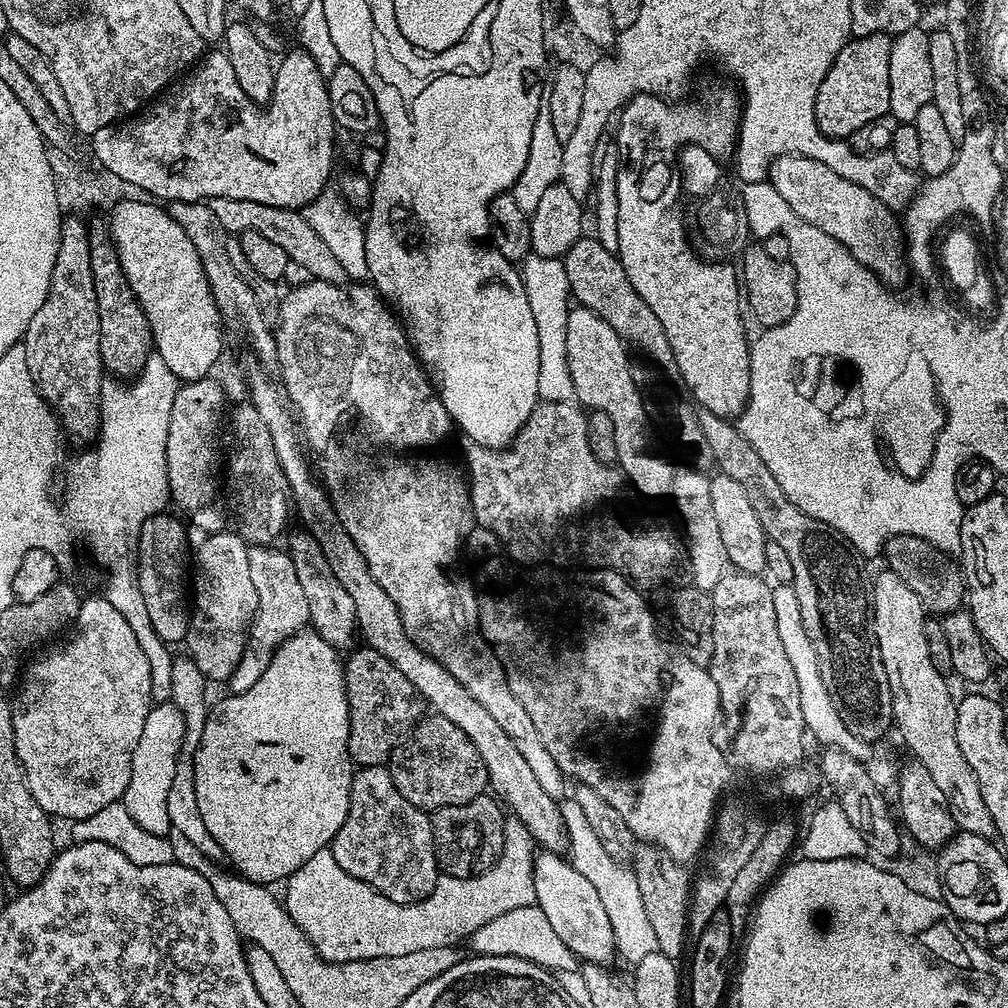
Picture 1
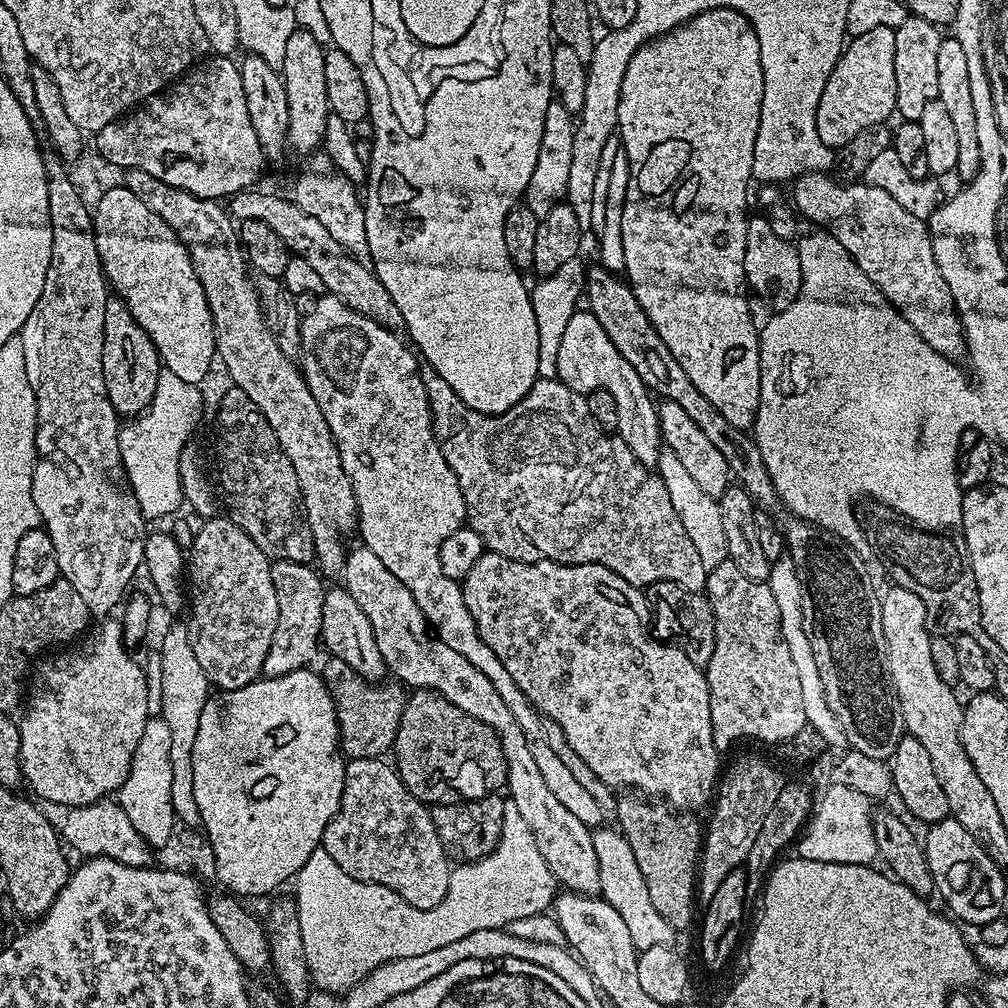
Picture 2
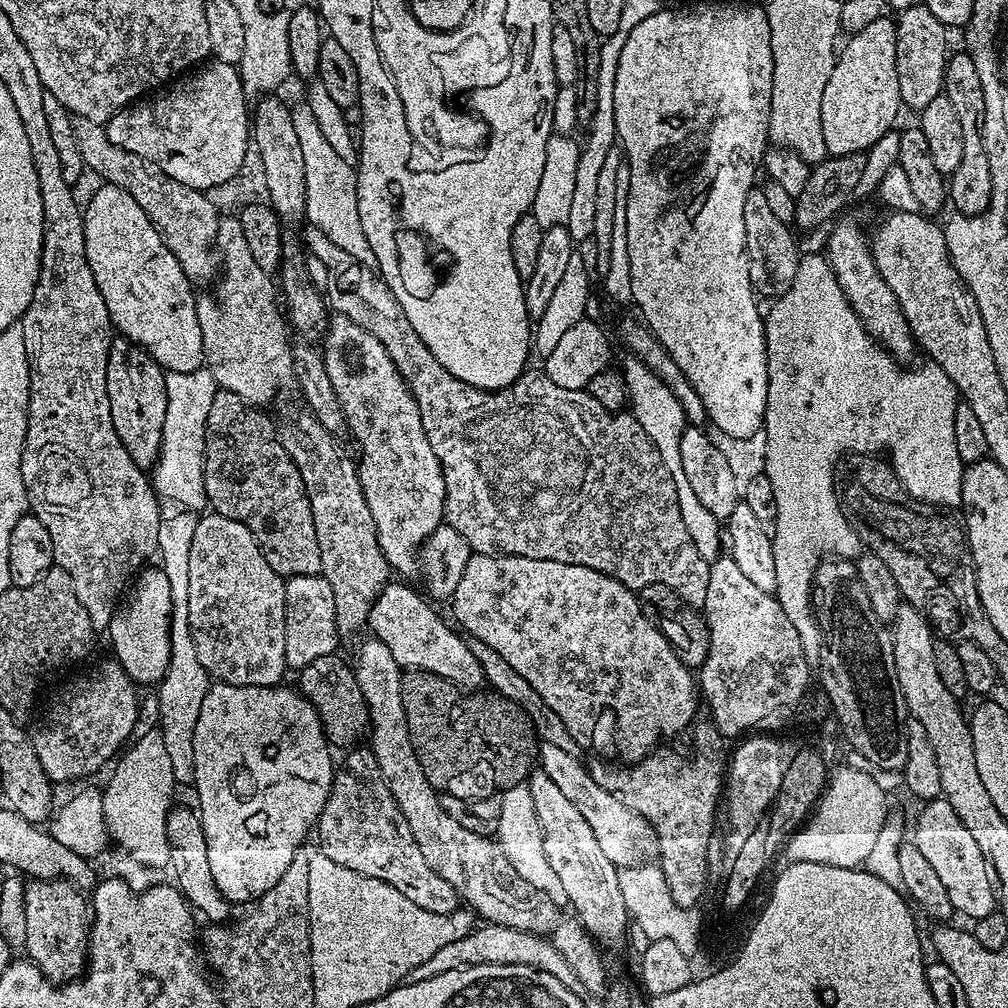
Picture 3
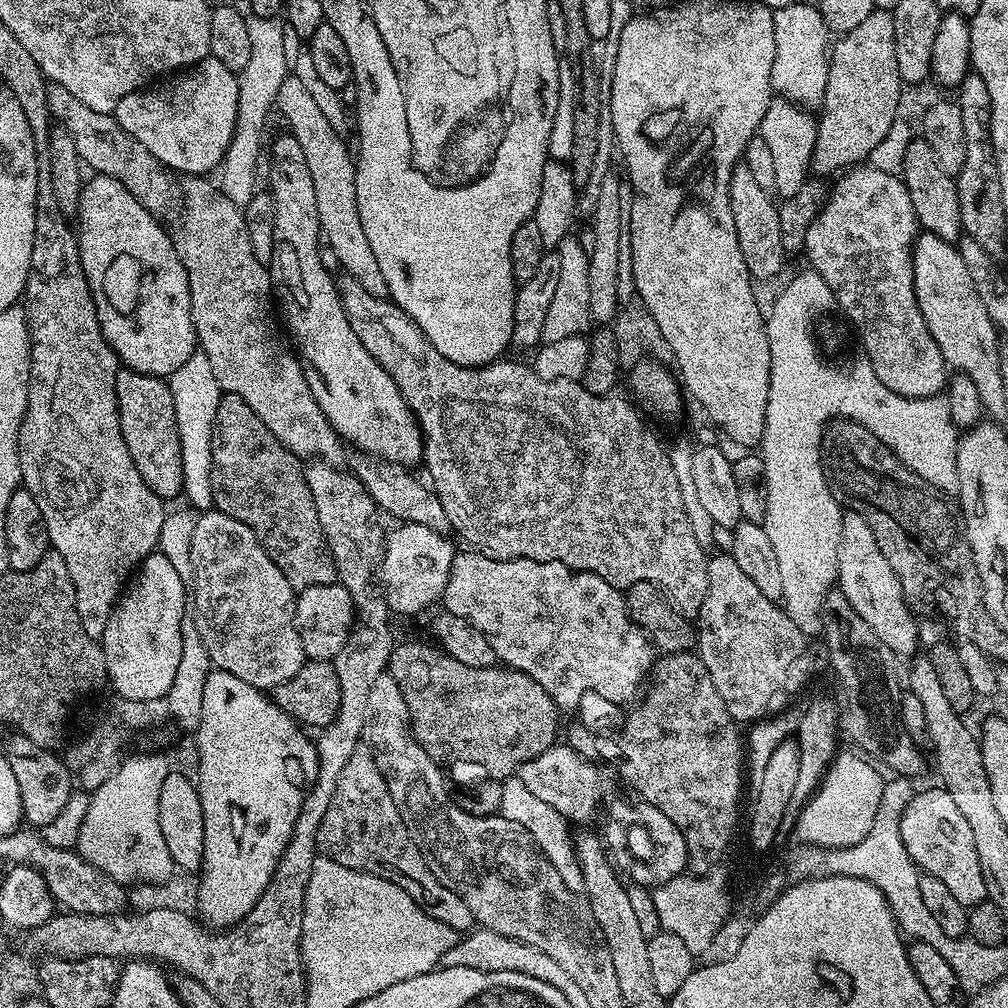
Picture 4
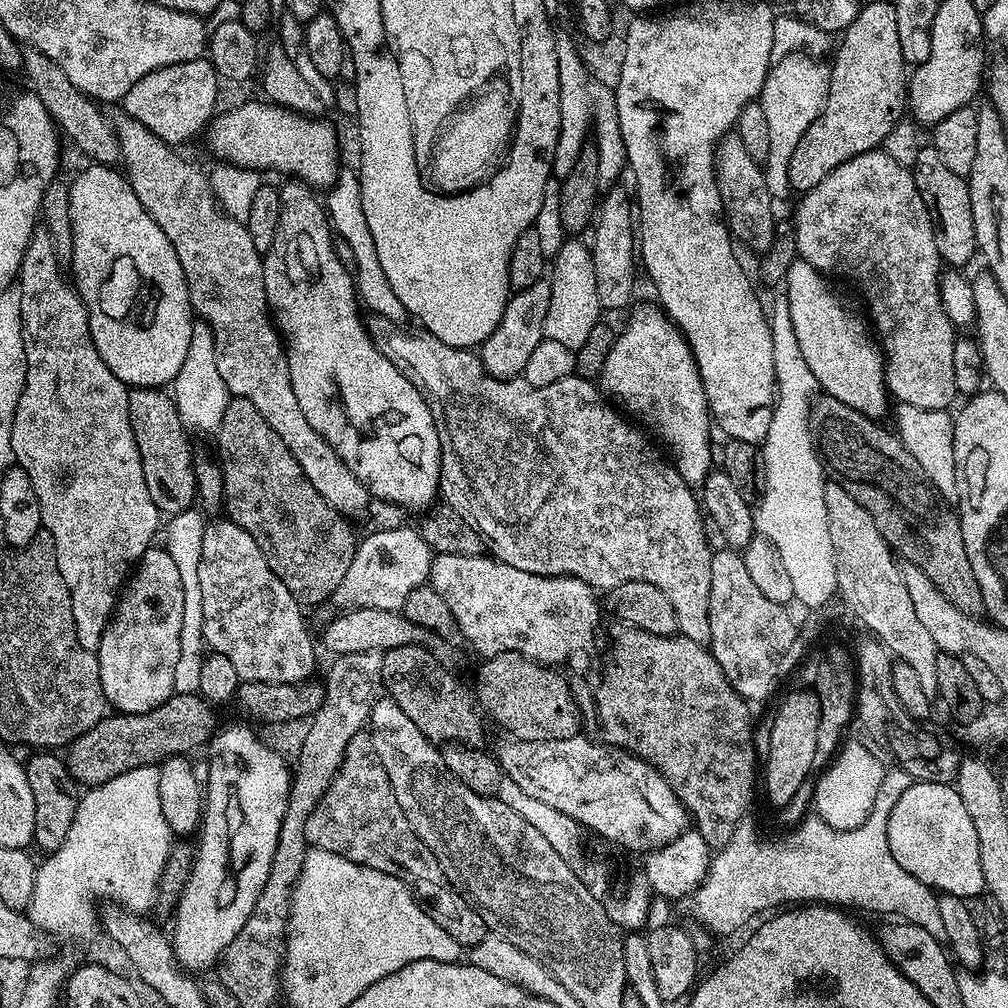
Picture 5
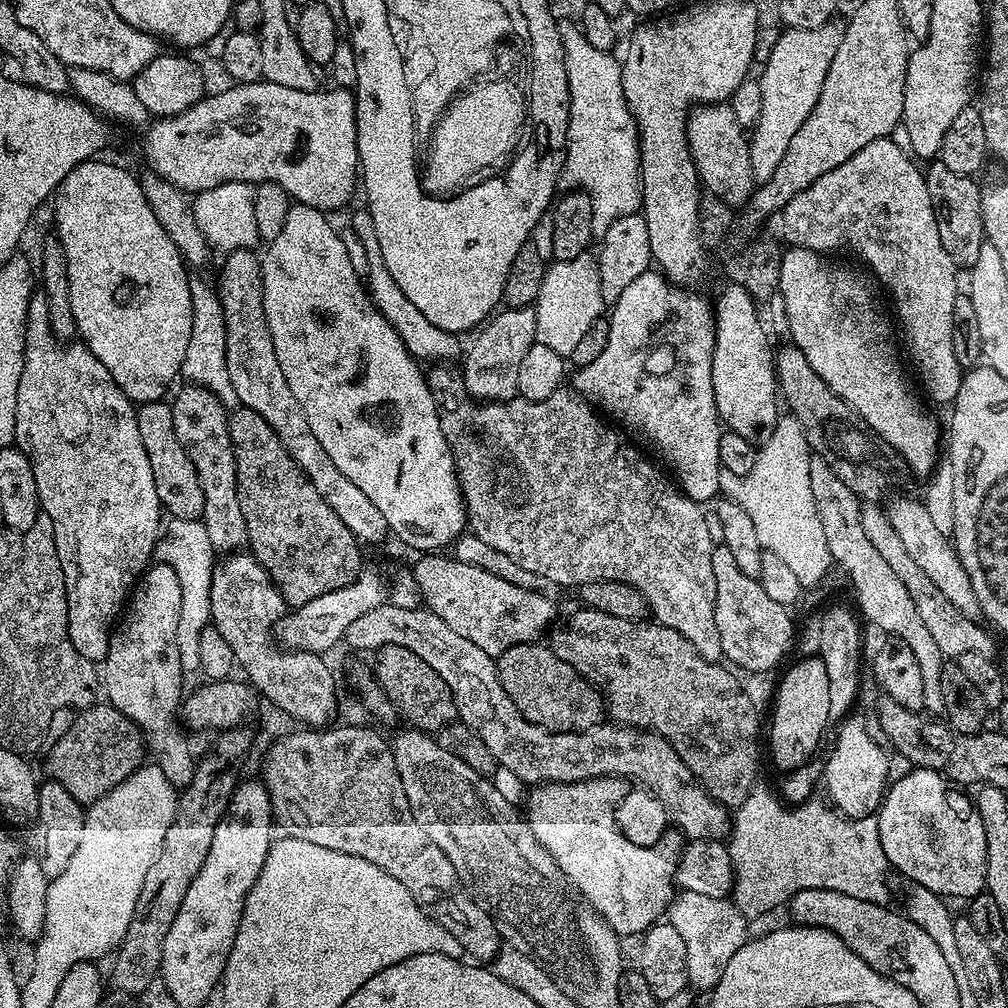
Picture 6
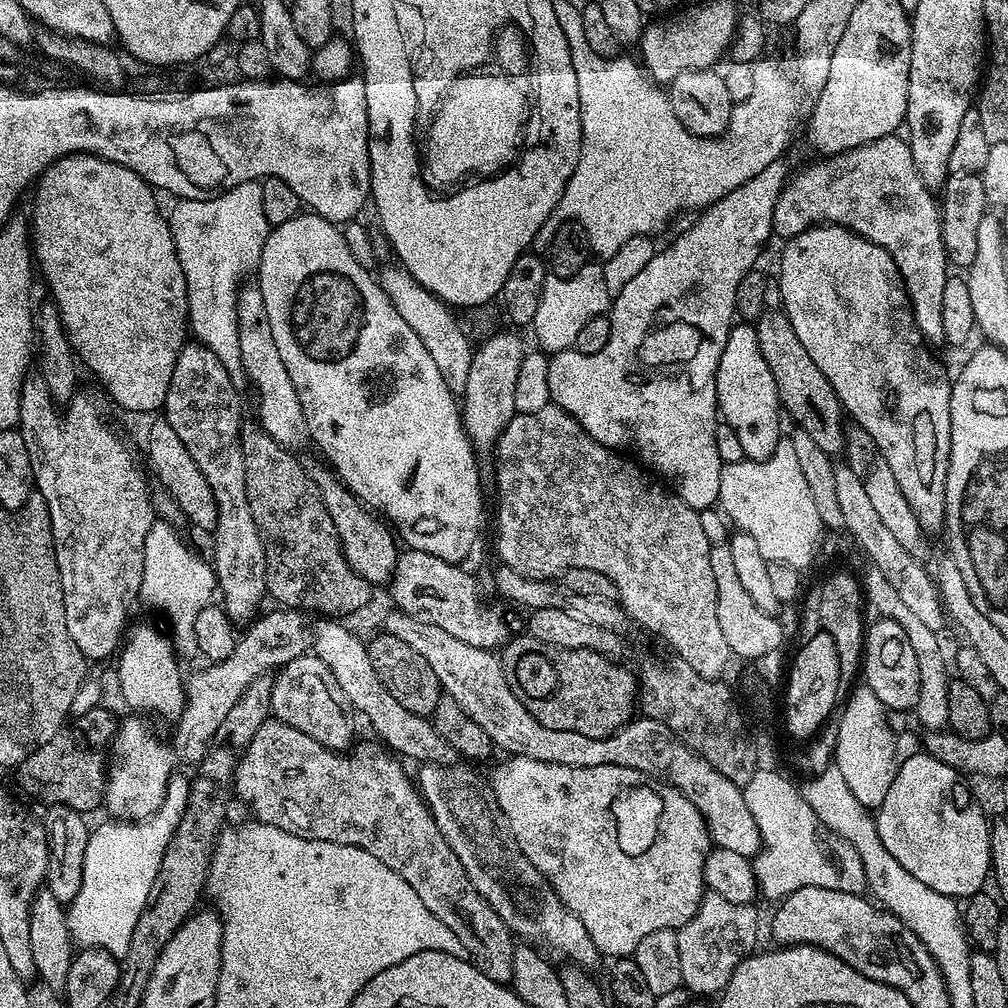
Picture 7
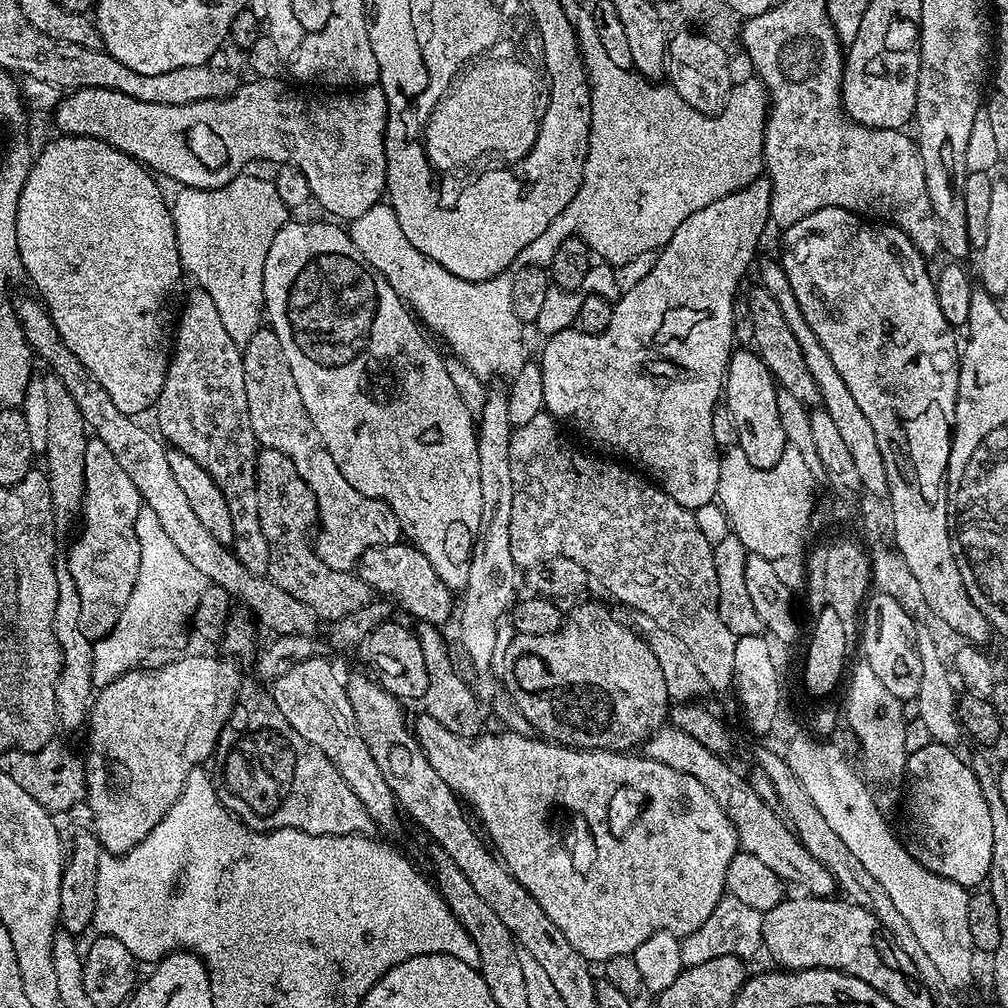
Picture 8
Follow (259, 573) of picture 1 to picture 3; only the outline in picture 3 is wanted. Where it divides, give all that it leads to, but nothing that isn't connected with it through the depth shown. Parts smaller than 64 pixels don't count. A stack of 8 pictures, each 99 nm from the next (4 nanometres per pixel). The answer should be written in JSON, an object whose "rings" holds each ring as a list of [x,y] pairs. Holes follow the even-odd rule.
{"rings":[[[322,575],[287,577],[286,590],[286,662],[288,668],[299,670],[314,658],[322,658],[326,654],[336,652],[336,611],[334,610],[334,590],[330,590],[330,582]]]}

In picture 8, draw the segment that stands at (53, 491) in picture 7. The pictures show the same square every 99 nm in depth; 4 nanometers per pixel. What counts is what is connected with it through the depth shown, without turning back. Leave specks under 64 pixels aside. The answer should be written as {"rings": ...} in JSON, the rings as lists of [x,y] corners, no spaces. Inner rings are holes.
{"rings":[[[89,439],[84,454],[84,529],[80,537],[72,544],[68,552],[66,567],[68,573],[74,578],[74,586],[78,590],[78,602],[80,603],[80,629],[88,635],[89,640],[95,642],[108,635],[118,618],[126,602],[130,600],[130,594],[136,585],[138,566],[140,565],[140,547],[136,542],[136,522],[142,516],[142,501],[134,482],[126,478],[126,470],[118,466],[118,458],[106,450],[106,446],[100,440]]]}

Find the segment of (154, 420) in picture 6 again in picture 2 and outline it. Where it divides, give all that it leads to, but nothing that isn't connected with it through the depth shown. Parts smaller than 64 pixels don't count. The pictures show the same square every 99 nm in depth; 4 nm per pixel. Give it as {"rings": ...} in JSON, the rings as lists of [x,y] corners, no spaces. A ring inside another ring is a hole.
{"rings":[[[109,298],[102,338],[102,378],[117,417],[135,418],[148,410],[156,393],[160,371],[160,355],[154,342],[150,342],[146,330],[134,322],[134,314],[130,314],[123,300]]]}

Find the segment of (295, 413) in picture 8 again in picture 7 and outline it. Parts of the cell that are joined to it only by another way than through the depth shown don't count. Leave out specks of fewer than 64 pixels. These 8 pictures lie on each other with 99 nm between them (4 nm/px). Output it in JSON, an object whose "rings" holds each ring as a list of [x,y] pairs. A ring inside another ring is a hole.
{"rings":[[[331,467],[312,468],[310,475],[316,489],[320,491],[320,500],[332,519],[334,530],[340,539],[340,550],[344,553],[346,562],[361,575],[371,586],[387,585],[392,579],[392,571],[396,568],[398,555],[397,537],[393,529],[379,515],[373,514],[361,504],[334,475]]]}

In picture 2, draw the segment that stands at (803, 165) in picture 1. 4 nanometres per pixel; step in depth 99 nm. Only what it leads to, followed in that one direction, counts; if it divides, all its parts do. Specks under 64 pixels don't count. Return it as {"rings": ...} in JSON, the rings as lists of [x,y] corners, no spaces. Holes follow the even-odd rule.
{"rings":[[[806,172],[803,176],[795,177],[792,188],[792,200],[795,211],[810,223],[817,224],[817,229],[834,237],[848,251],[848,256],[876,284],[876,288],[892,306],[900,312],[910,326],[938,354],[949,358],[963,357],[966,352],[966,337],[964,324],[960,313],[956,311],[956,303],[950,294],[948,284],[942,278],[942,270],[938,270],[938,262],[932,249],[932,233],[922,218],[914,218],[910,210],[902,210],[895,198],[890,198],[886,190],[878,190],[878,186],[870,186],[863,182],[844,182],[835,184],[828,172]]]}

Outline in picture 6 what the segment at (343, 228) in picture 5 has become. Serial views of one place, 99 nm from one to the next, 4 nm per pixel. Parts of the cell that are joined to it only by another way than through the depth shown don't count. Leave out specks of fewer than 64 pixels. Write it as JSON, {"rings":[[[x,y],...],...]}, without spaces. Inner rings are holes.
{"rings":[[[360,210],[353,214],[352,228],[356,231],[361,246],[364,247],[365,258],[368,259],[368,276],[366,272],[368,294],[372,297],[376,309],[390,322],[390,326],[394,326],[394,330],[407,346],[408,353],[415,356],[420,362],[425,362],[424,360],[452,362],[456,355],[457,359],[462,352],[461,337],[455,332],[442,330],[442,326],[434,326],[434,322],[430,322],[426,318],[426,314],[422,314],[422,310],[418,310],[418,306],[414,306],[414,302],[410,302],[410,298],[406,298],[406,294],[402,294],[398,282],[394,282],[394,274],[390,274],[390,270],[386,270],[386,261],[382,258],[382,245],[378,242],[378,230],[374,230],[374,218],[370,218],[367,210]]]}

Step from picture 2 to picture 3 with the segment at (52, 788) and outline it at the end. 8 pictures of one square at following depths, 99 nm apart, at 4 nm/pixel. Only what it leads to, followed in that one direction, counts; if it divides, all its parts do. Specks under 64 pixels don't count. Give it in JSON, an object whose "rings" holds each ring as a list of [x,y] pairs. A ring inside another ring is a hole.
{"rings":[[[108,658],[105,664],[97,666],[93,676],[88,676],[81,682],[80,688],[72,688],[69,692],[62,693],[49,706],[44,721],[37,726],[36,732],[31,733],[31,738],[34,754],[38,754],[42,770],[46,770],[46,774],[53,782],[60,785],[67,780],[80,780],[83,776],[98,771],[108,759],[111,761],[133,739],[140,719],[141,697],[136,696],[136,692],[138,685],[129,678],[126,670],[122,670],[122,666],[116,663],[115,659]]]}

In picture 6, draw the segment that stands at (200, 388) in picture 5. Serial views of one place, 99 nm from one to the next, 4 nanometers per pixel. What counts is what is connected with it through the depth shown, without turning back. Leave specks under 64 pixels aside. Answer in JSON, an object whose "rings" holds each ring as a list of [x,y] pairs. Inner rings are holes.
{"rings":[[[198,278],[192,280],[192,329],[180,370],[185,381],[208,388],[225,408],[231,410],[240,404],[238,394],[234,394],[234,382],[230,382],[230,370],[226,370],[226,322],[220,298],[213,285],[211,288]]]}

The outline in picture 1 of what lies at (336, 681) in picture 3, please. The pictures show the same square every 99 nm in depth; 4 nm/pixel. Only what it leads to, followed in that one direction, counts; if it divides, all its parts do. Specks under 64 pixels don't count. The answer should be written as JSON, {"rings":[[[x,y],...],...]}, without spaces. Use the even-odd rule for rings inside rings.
{"rings":[[[367,646],[358,648],[351,653],[353,656],[349,660],[347,657],[343,661],[344,685],[348,699],[348,759],[353,765],[361,768],[379,764],[387,765],[392,751],[401,747],[412,729],[420,723],[425,715],[426,705],[418,690],[414,690],[414,682],[410,682],[410,678],[406,678],[406,674],[402,674],[402,670],[398,670],[398,666],[390,662],[390,658],[382,658],[378,650]]]}

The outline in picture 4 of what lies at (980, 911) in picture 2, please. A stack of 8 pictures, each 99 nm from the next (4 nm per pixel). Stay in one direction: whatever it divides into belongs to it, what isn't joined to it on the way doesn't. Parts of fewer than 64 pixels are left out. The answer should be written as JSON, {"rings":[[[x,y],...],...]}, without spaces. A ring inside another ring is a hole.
{"rings":[[[942,786],[913,795],[906,814],[902,814],[902,842],[906,842],[906,850],[921,873],[942,878],[958,902],[971,906],[988,899],[986,878],[982,878],[982,866],[978,866],[978,850],[974,850],[970,825]]]}

